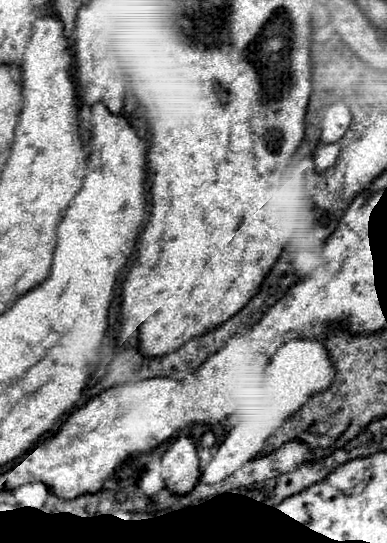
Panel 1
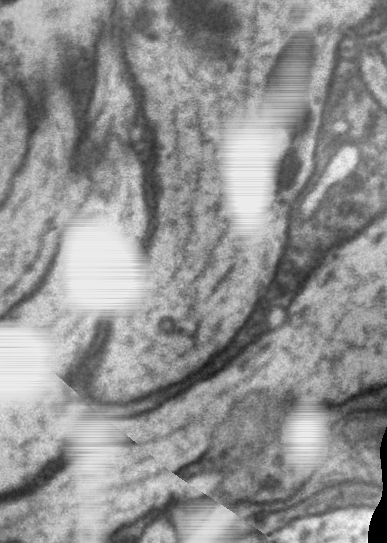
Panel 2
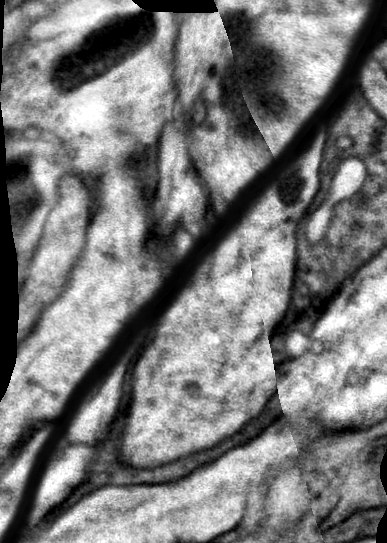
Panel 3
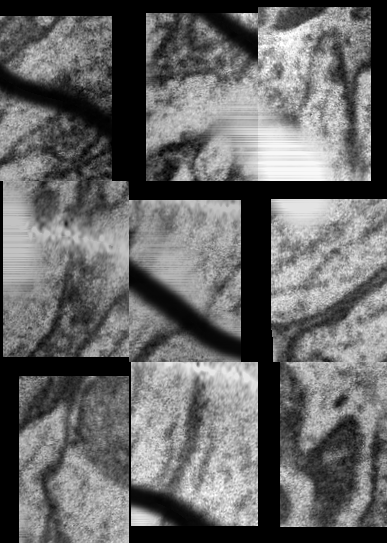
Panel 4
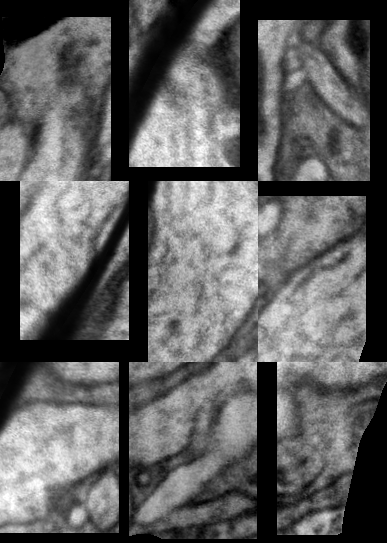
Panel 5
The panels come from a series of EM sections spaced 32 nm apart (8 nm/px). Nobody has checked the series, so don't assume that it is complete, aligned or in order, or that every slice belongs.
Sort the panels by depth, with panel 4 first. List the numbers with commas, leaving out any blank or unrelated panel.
4, 1, 5, 3, 2

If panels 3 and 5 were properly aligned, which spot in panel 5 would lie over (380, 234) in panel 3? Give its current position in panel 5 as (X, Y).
(336, 229)

